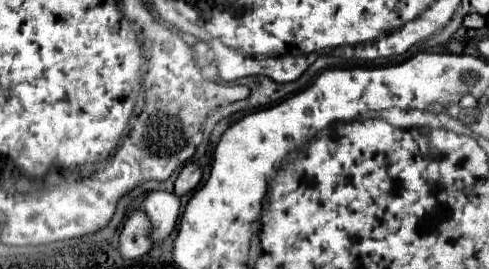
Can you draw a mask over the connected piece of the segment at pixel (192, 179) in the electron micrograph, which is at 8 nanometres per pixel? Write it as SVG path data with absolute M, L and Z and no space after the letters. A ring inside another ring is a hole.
M196 161L186 163L182 167L182 171L178 173L178 179L174 183L174 193L180 197L180 195L192 191L200 183L200 179L202 179L202 167L200 167L200 163L196 163Z

